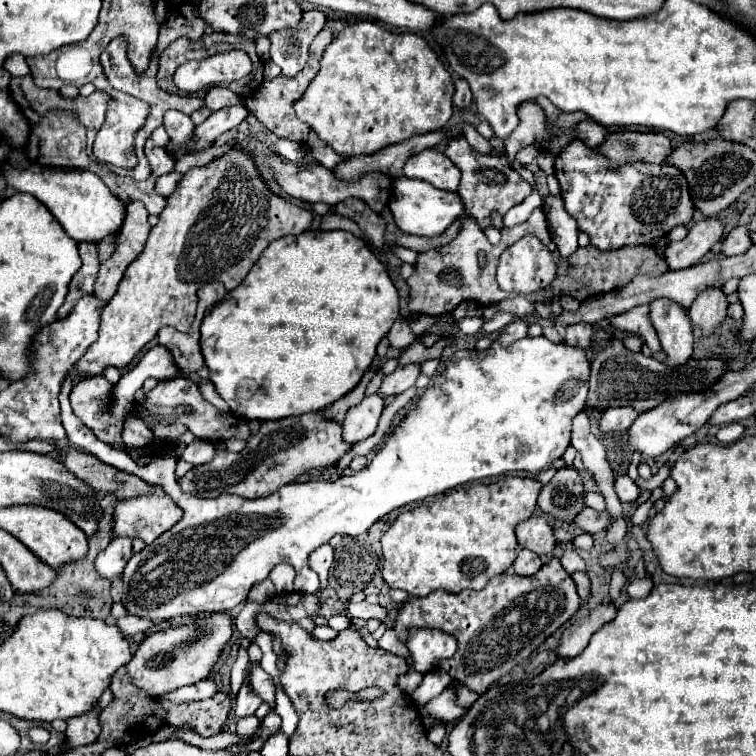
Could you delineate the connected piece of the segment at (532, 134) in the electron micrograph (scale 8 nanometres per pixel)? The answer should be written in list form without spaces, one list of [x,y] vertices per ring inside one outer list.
[[[522,102],[522,106],[518,108],[518,120],[518,128],[504,140],[506,156],[511,167],[518,150],[540,140],[544,142],[550,136],[550,124],[546,122],[546,116],[542,114],[538,102]]]

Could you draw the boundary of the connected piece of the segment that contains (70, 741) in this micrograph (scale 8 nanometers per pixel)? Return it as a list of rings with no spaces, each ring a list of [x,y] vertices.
[[[96,708],[88,714],[70,718],[66,728],[66,746],[68,748],[78,748],[86,744],[94,744],[100,734],[100,722],[98,722],[98,712]]]

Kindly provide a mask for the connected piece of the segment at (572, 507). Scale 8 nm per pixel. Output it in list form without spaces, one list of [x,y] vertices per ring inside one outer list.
[[[570,466],[560,468],[554,478],[542,488],[538,496],[538,506],[544,514],[556,520],[574,522],[574,518],[586,508],[584,484],[580,474]]]

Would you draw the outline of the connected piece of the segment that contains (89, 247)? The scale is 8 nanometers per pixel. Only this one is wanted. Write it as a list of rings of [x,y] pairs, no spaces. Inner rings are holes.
[[[80,242],[80,258],[82,258],[82,268],[76,272],[76,276],[72,278],[72,282],[68,286],[68,296],[62,304],[62,308],[58,310],[58,318],[66,318],[82,296],[94,292],[94,282],[96,282],[98,268],[100,268],[100,262],[96,256],[96,246],[90,242]]]

